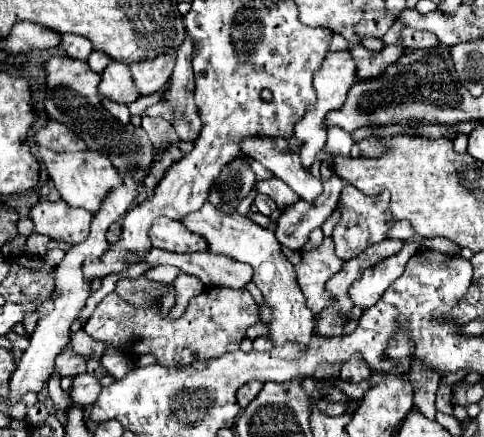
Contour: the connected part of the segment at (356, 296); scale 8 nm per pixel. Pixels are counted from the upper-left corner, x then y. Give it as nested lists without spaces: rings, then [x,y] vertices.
[[[405,242],[399,254],[375,264],[373,268],[367,268],[363,276],[351,286],[351,300],[361,308],[373,306],[381,298],[381,294],[403,274],[407,260],[417,252],[417,248],[417,242]]]

